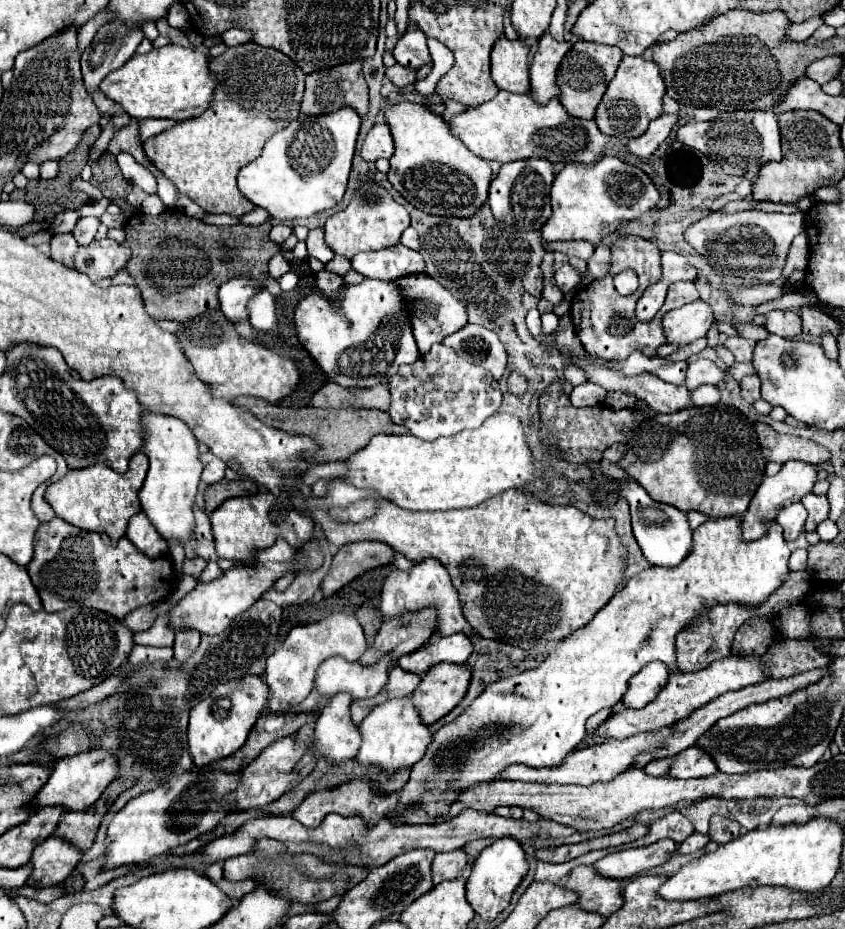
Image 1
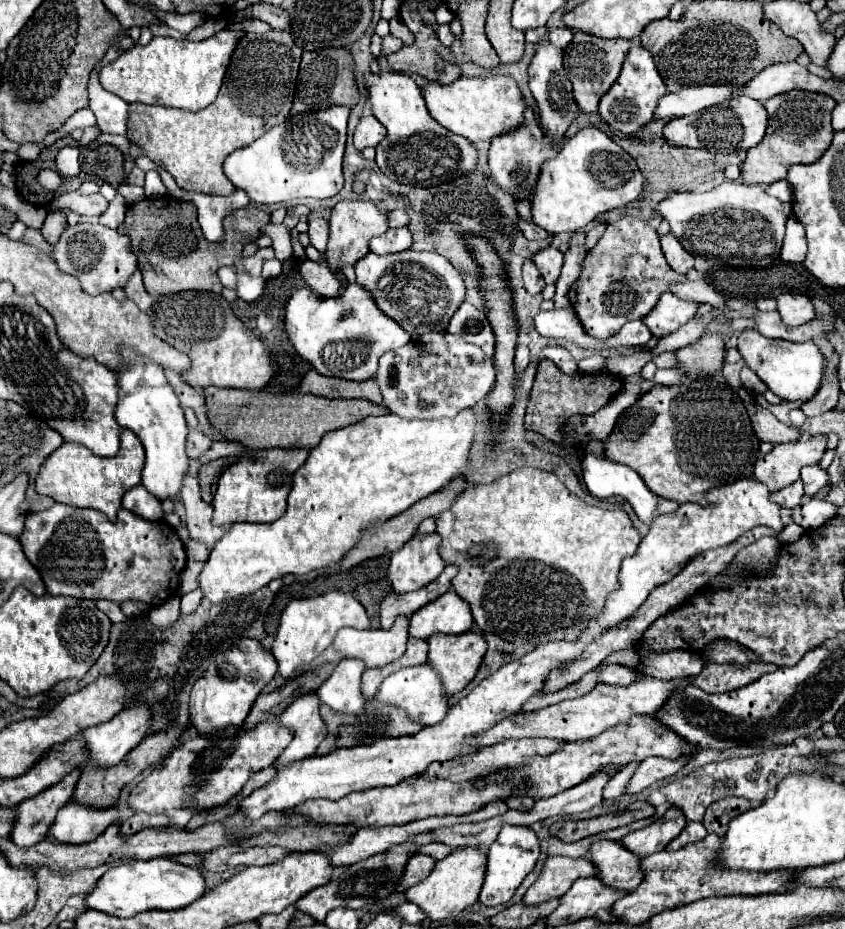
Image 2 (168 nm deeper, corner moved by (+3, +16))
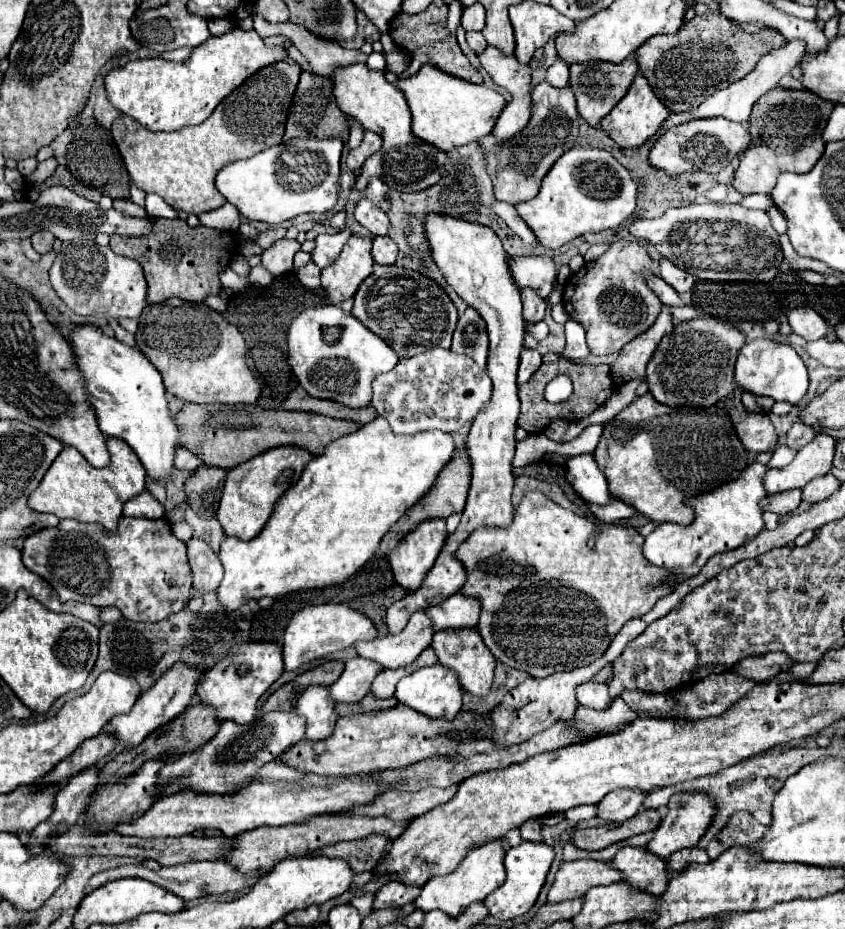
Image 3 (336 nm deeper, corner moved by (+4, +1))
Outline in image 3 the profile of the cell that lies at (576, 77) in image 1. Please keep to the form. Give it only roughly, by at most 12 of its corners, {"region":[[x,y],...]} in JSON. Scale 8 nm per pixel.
{"region":[[571,65],[579,115],[595,127],[629,91],[639,67]]}

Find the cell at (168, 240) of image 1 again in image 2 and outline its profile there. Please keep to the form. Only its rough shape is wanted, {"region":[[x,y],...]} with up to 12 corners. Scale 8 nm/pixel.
{"region":[[172,196],[126,210],[152,296],[220,290],[218,268],[242,258],[270,214],[246,206],[224,218],[224,242]]}

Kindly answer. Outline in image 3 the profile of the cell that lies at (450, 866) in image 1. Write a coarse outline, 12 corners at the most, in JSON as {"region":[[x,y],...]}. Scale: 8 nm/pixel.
{"region":[[385,883],[373,909],[393,909],[413,903],[421,887]]}

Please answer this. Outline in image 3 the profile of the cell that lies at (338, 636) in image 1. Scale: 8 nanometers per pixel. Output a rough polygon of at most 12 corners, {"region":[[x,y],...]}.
{"region":[[343,603],[305,607],[283,633],[285,669],[377,637]]}

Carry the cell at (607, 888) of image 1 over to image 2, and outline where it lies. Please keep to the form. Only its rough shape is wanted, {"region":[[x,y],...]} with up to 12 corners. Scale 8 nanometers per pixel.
{"region":[[594,842],[588,858],[610,888],[642,882],[640,858],[618,842]]}

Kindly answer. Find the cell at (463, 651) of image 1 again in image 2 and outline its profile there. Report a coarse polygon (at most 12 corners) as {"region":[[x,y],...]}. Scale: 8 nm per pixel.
{"region":[[450,590],[414,612],[408,636],[458,636],[474,620]]}

